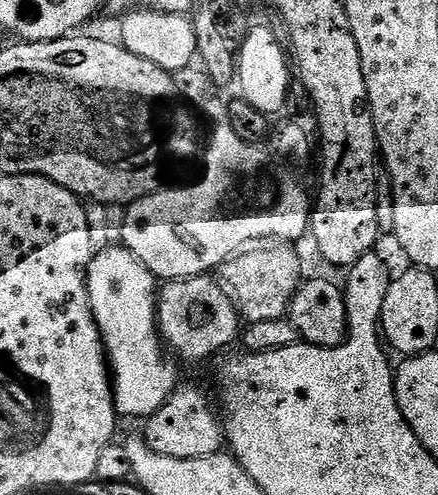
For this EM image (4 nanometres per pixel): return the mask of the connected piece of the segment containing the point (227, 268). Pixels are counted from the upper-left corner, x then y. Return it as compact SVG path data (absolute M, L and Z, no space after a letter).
M257 246L252 250L242 251L232 260L225 261L220 269L220 279L224 281L233 299L236 300L246 325L284 320L288 317L293 296L303 283L301 256L293 248L296 247Z

